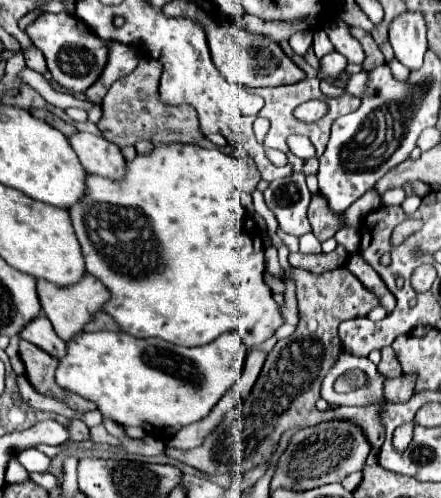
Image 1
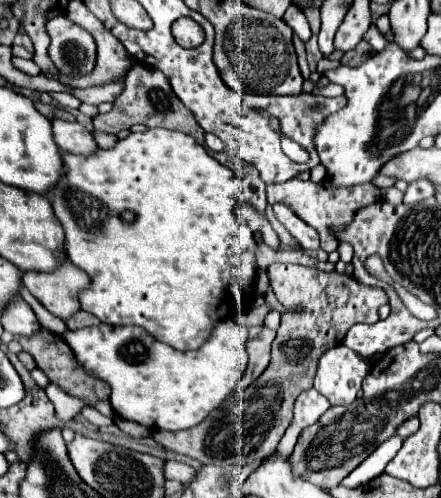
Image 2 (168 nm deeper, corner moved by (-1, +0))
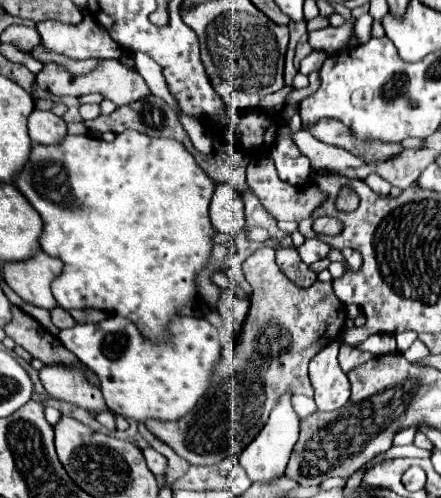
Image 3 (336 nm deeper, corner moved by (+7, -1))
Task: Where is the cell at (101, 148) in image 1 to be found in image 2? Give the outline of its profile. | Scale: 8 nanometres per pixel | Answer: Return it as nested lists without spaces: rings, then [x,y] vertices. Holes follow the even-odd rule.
[[[54,118],[50,124],[52,124],[54,142],[60,150],[66,150],[66,152],[72,152],[72,154],[88,154],[88,152],[94,152],[98,148],[92,132],[88,132],[78,122]]]

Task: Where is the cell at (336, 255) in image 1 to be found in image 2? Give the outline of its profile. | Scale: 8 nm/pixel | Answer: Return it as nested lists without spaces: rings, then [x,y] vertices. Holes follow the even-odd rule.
[[[258,244],[255,252],[256,267],[258,270],[267,270],[269,265],[274,263],[290,263],[302,264],[302,266],[316,266],[318,270],[324,272],[332,272],[334,264],[332,262],[318,262],[316,258],[304,254],[304,252],[296,252],[296,250],[288,250],[288,252],[276,252],[272,248],[268,248],[266,244]]]

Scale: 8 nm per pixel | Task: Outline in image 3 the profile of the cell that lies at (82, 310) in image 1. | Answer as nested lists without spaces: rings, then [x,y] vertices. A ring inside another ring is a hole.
[[[38,251],[32,259],[6,263],[4,279],[26,303],[52,311],[56,307],[56,299],[52,297],[50,283],[62,273],[62,269],[64,263],[60,259]]]

